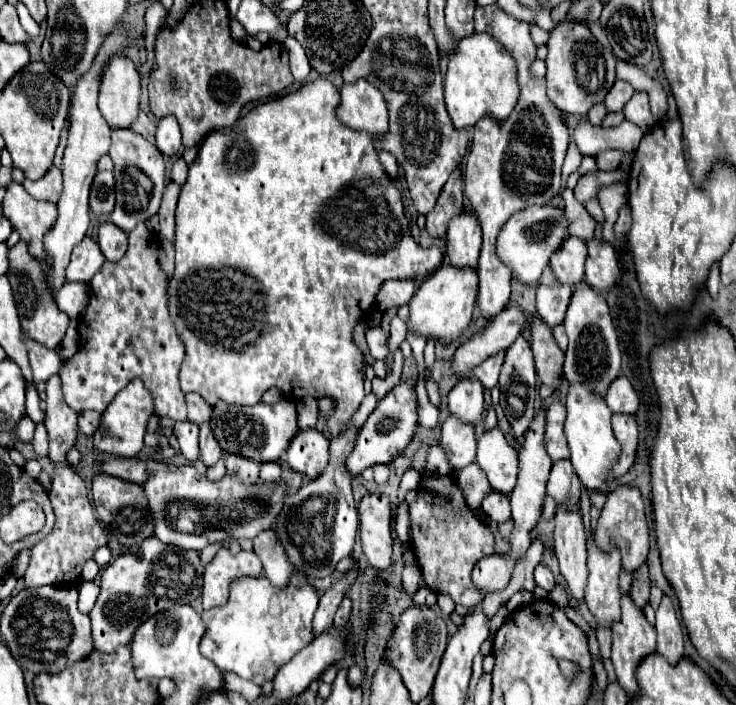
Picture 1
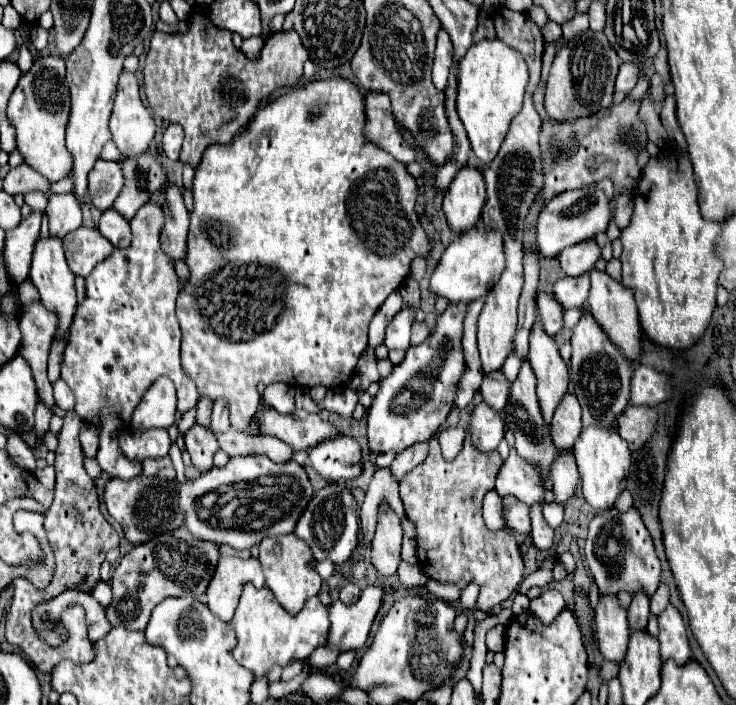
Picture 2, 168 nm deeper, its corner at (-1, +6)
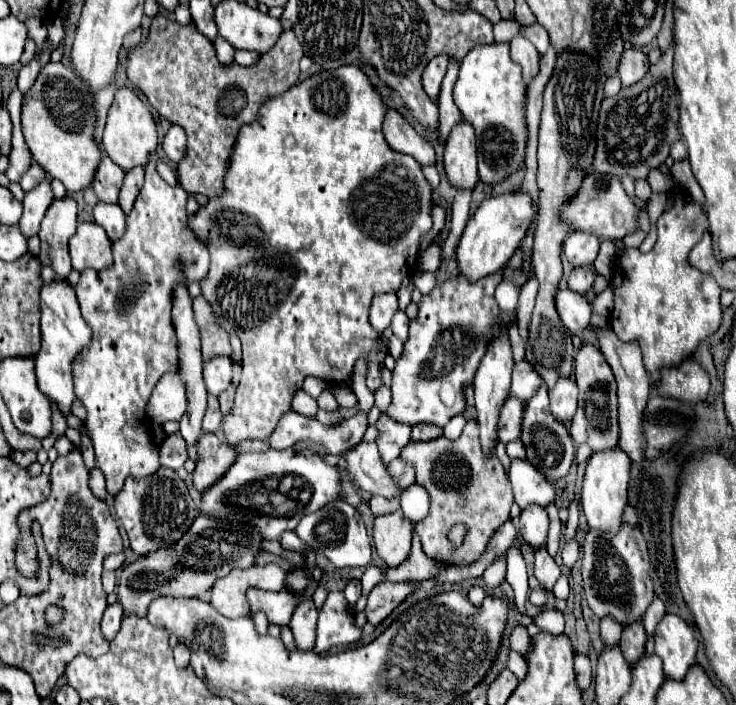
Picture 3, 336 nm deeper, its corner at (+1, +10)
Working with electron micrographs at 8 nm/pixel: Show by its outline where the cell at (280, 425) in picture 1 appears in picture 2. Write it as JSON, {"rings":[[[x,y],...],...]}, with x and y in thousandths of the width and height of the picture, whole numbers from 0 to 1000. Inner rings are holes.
{"rings":[[[374,579],[352,582],[352,616],[365,616],[398,638],[417,638],[431,624],[442,624],[442,618],[458,618],[461,613],[447,599],[436,596],[431,587],[420,587],[414,582],[401,582],[395,587],[379,587]]]}

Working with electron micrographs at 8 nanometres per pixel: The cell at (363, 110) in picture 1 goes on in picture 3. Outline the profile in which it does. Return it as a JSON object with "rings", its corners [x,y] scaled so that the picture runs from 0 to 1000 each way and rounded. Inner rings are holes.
{"rings":[[[529,156],[520,173],[520,190],[526,204],[545,216],[545,218],[558,218],[569,233],[591,233],[591,213],[588,207],[564,187],[564,182],[539,159]]]}

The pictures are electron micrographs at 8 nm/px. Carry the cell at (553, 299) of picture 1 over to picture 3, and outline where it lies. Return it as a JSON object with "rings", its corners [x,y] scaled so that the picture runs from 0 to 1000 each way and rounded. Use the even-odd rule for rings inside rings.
{"rings":[[[779,380],[773,394],[773,409],[787,417],[798,417],[806,406],[806,397],[808,397],[808,389],[803,380]]]}

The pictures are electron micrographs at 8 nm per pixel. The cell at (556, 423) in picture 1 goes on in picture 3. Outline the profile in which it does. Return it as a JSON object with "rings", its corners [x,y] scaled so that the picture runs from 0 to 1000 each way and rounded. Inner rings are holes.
{"rings":[[[760,536],[757,545],[746,553],[749,582],[762,599],[773,599],[781,590],[784,579],[784,545],[779,536]]]}

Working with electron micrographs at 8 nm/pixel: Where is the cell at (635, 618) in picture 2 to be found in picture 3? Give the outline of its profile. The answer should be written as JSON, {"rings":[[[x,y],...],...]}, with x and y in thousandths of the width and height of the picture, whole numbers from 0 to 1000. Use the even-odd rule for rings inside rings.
{"rings":[[[871,882],[860,885],[860,891],[846,894],[841,919],[855,945],[865,942],[865,936],[871,936],[871,930],[876,928],[876,911],[879,911],[879,902],[876,902],[876,891]]]}

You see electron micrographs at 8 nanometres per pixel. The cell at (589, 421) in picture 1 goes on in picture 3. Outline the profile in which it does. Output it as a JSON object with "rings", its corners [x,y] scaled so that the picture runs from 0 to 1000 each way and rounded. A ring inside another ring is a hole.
{"rings":[[[841,635],[825,638],[825,641],[808,641],[800,650],[792,692],[789,692],[789,718],[803,752],[817,752],[830,757],[841,755],[846,743],[846,726],[852,718],[855,667],[857,667],[857,652]]]}

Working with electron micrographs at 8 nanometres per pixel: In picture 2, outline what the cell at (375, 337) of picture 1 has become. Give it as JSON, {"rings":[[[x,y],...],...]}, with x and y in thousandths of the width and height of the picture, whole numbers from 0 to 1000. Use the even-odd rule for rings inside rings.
{"rings":[[[548,437],[526,462],[523,468],[523,491],[529,496],[545,494],[553,496],[556,491],[556,468],[558,468],[558,457],[561,457],[561,445],[556,437]]]}

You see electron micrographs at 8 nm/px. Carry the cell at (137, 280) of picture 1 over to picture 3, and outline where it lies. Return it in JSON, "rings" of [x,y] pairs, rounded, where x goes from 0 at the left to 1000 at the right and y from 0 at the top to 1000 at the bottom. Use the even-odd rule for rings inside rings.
{"rings":[[[202,230],[197,235],[197,261],[183,284],[183,292],[178,298],[178,304],[173,306],[173,326],[170,332],[154,343],[154,366],[156,366],[156,374],[145,383],[115,383],[102,406],[102,414],[105,414],[105,426],[107,426],[107,434],[110,434],[110,445],[115,451],[115,457],[121,460],[121,465],[126,468],[126,485],[124,485],[124,494],[118,499],[113,499],[107,505],[107,511],[102,513],[102,525],[99,525],[99,542],[102,542],[102,556],[105,556],[105,565],[113,570],[113,576],[118,579],[121,590],[115,596],[115,607],[118,607],[118,616],[126,627],[126,635],[129,635],[129,652],[132,652],[132,664],[140,670],[143,681],[145,681],[145,698],[151,704],[159,704],[167,692],[167,684],[178,675],[178,678],[194,678],[194,675],[205,675],[211,672],[219,658],[216,658],[216,633],[200,633],[200,618],[197,618],[197,576],[200,576],[200,567],[205,562],[205,553],[208,548],[213,545],[213,539],[224,530],[224,528],[240,528],[240,477],[238,477],[238,465],[235,465],[235,454],[232,454],[232,434],[235,434],[235,409],[240,403],[260,403],[262,397],[273,397],[279,389],[281,389],[281,380],[284,380],[284,357],[276,346],[270,346],[270,340],[265,340],[262,329],[257,326],[254,321],[254,301],[251,301],[251,289],[254,289],[254,272],[243,264],[232,267],[216,247],[213,247],[213,238],[211,238],[211,230]]]}

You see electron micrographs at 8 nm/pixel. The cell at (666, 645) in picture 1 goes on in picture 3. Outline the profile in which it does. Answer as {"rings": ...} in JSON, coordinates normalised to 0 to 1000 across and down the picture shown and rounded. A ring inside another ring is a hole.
{"rings":[[[904,871],[890,896],[890,928],[898,933],[906,962],[928,965],[947,928],[944,894],[923,874]]]}

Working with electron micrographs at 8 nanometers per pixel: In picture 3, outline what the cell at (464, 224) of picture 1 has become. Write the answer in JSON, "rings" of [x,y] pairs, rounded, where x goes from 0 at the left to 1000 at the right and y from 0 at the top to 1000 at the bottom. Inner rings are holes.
{"rings":[[[626,170],[605,199],[605,244],[618,267],[643,270],[651,255],[645,190],[635,170]]]}

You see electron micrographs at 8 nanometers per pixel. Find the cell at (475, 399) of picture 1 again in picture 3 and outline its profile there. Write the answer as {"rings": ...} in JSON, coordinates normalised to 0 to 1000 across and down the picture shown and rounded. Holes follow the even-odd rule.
{"rings":[[[708,511],[700,516],[697,542],[694,542],[694,562],[705,562],[708,567],[719,567],[735,548],[738,548],[738,539],[727,528],[721,513]]]}

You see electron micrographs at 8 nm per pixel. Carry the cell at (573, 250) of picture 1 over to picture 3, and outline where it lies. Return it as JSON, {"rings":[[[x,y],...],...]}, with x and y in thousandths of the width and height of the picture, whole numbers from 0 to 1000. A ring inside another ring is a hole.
{"rings":[[[779,329],[765,346],[765,360],[770,363],[773,374],[779,374],[779,377],[803,377],[806,369],[811,366],[814,346],[817,343],[808,332]]]}

